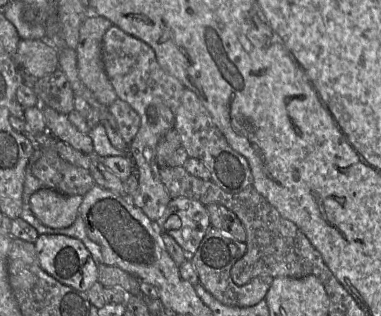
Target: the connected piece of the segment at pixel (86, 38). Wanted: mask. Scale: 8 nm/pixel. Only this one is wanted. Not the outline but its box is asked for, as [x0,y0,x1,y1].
[75,16,118,107]

